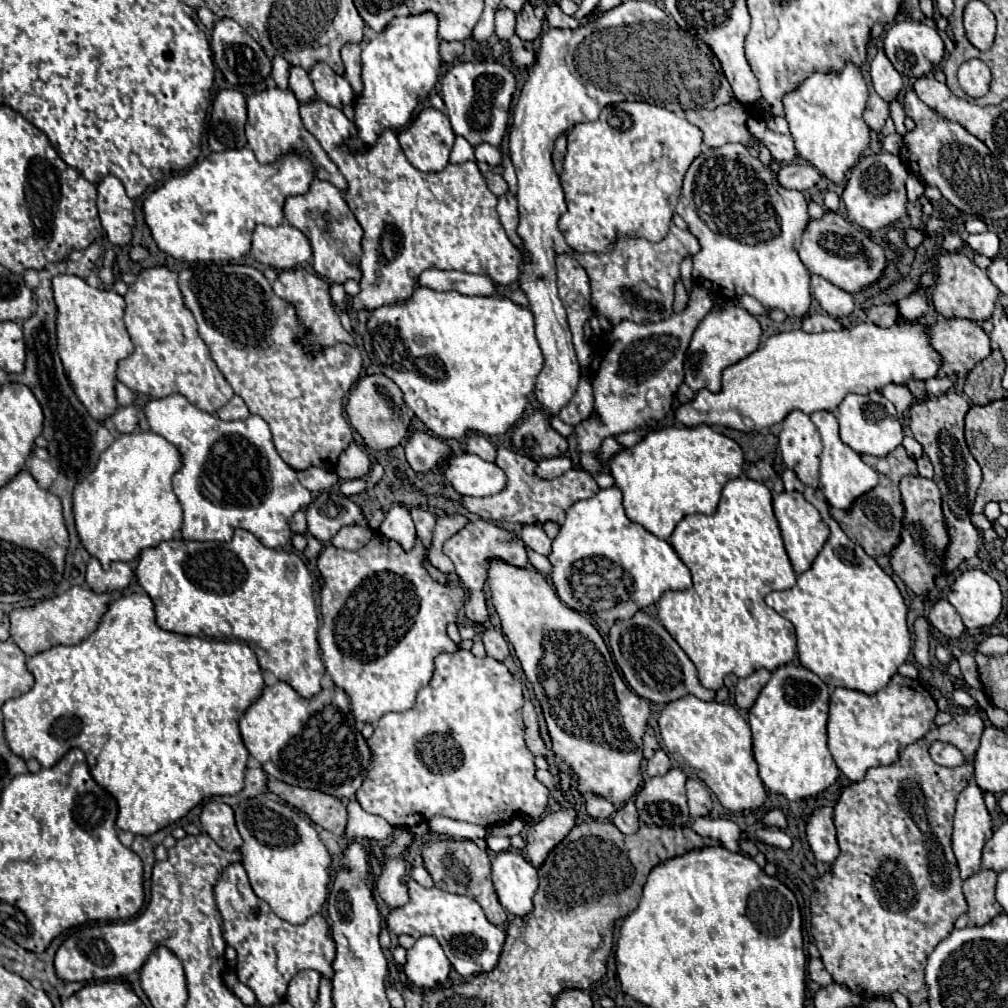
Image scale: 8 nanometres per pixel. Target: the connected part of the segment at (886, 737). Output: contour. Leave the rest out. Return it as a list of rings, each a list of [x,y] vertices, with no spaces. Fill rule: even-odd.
[[[894,674],[886,688],[864,694],[850,688],[834,688],[828,714],[828,748],[838,768],[852,780],[864,780],[868,768],[890,766],[898,762],[900,750],[922,740],[938,714],[936,700],[918,682],[902,674]]]

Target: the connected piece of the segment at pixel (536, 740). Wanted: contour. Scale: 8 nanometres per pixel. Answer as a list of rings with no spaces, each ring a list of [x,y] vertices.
[[[530,700],[524,702],[524,726],[526,726],[526,746],[528,750],[534,754],[534,756],[544,756],[544,758],[550,758],[550,750],[542,738],[542,732],[540,732],[540,722],[538,722],[538,716],[536,716],[536,710],[534,710],[534,704]]]

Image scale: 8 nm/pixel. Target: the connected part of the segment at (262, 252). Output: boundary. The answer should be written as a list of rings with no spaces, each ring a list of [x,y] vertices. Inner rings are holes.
[[[292,224],[258,226],[252,236],[252,254],[258,262],[276,270],[296,268],[312,258],[308,238]]]

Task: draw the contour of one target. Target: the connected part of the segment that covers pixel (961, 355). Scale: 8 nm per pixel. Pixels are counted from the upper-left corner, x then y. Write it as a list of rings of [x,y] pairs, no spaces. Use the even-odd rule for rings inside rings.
[[[948,318],[934,322],[930,326],[932,346],[942,354],[942,368],[938,376],[944,374],[968,374],[978,362],[990,356],[990,336],[974,320]]]

